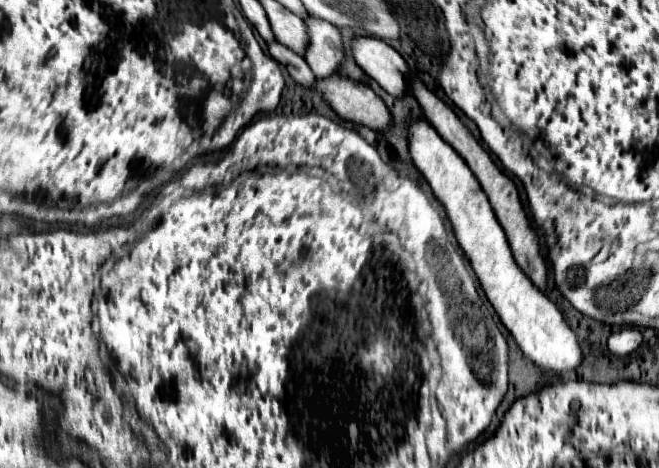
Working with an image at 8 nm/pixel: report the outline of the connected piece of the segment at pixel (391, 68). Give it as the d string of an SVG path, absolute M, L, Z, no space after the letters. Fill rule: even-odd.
M355 37L353 55L361 69L387 93L393 97L409 93L409 89L405 89L405 69L409 69L409 65L391 45L377 37Z

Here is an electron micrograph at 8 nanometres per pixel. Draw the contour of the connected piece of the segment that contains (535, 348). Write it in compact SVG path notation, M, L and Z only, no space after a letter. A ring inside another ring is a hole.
M413 121L409 127L409 147L417 169L431 185L435 197L443 203L455 237L467 255L489 303L495 307L503 325L515 337L523 353L537 365L549 371L569 371L581 363L581 347L575 333L565 323L561 311L517 269L507 237L487 201L479 181L461 159L461 155L441 139L441 135L423 121Z

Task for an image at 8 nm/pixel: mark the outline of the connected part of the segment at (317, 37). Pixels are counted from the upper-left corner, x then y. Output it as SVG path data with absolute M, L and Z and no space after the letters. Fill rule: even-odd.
M317 17L305 19L309 27L311 45L307 49L305 61L313 69L315 77L325 79L339 71L339 65L345 57L345 41L341 33L327 21L321 21Z

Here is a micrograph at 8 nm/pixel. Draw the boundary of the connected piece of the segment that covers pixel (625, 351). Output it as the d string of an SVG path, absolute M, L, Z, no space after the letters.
M635 327L621 329L609 337L609 351L615 355L629 355L641 345L641 331Z

